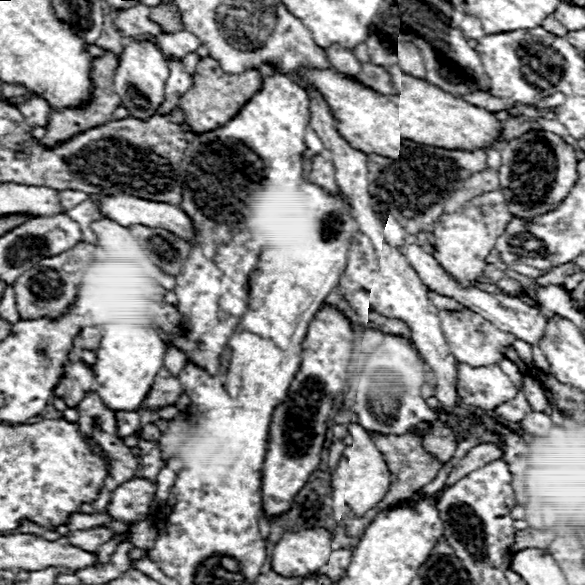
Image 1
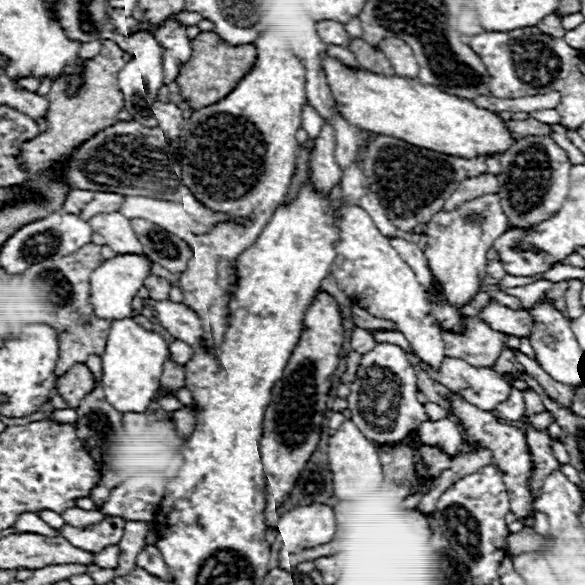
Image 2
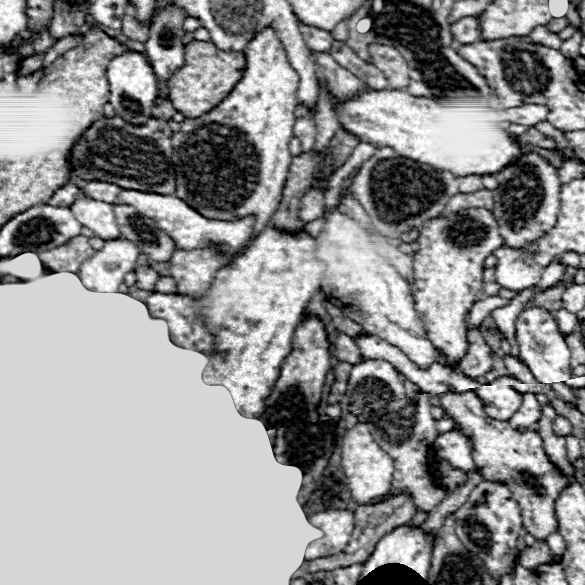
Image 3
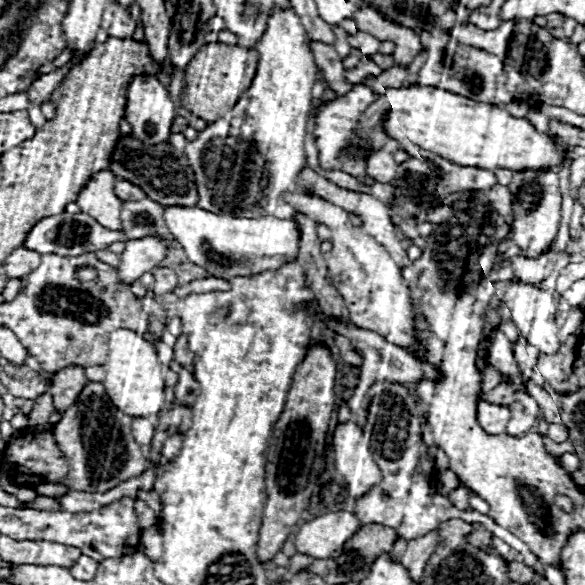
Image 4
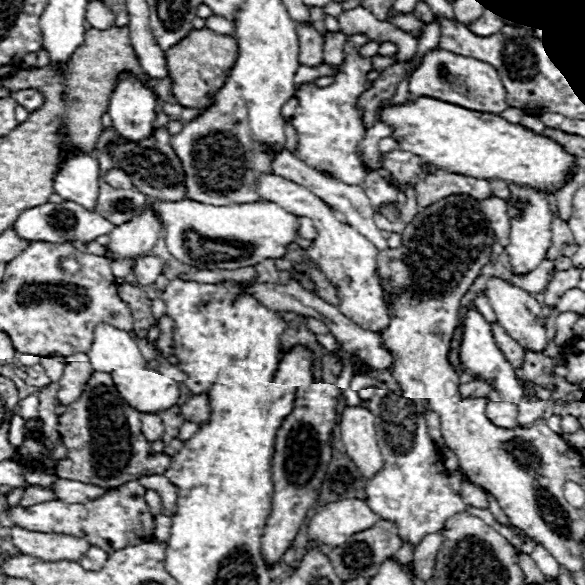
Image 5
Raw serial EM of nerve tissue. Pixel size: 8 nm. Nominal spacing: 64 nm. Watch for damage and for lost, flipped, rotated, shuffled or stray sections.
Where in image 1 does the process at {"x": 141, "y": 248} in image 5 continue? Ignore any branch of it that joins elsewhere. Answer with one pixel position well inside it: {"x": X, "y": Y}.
{"x": 26, "y": 366}

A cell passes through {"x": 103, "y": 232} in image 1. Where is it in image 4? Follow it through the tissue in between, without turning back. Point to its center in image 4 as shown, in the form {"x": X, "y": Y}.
{"x": 98, "y": 199}

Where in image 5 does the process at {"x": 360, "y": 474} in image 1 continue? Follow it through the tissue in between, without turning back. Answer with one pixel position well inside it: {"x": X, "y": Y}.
{"x": 359, "y": 438}

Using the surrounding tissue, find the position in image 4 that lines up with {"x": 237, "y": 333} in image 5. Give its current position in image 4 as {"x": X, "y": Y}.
{"x": 254, "y": 343}

